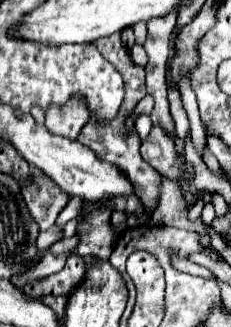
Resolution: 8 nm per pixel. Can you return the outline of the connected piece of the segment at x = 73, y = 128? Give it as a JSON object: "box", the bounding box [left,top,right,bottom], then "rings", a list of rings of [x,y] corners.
{"box":[46,99,88,139],"rings":[[[76,99],[66,103],[64,107],[48,107],[46,111],[46,129],[56,135],[64,135],[68,139],[76,139],[80,129],[88,121],[88,107],[80,107]]]}

